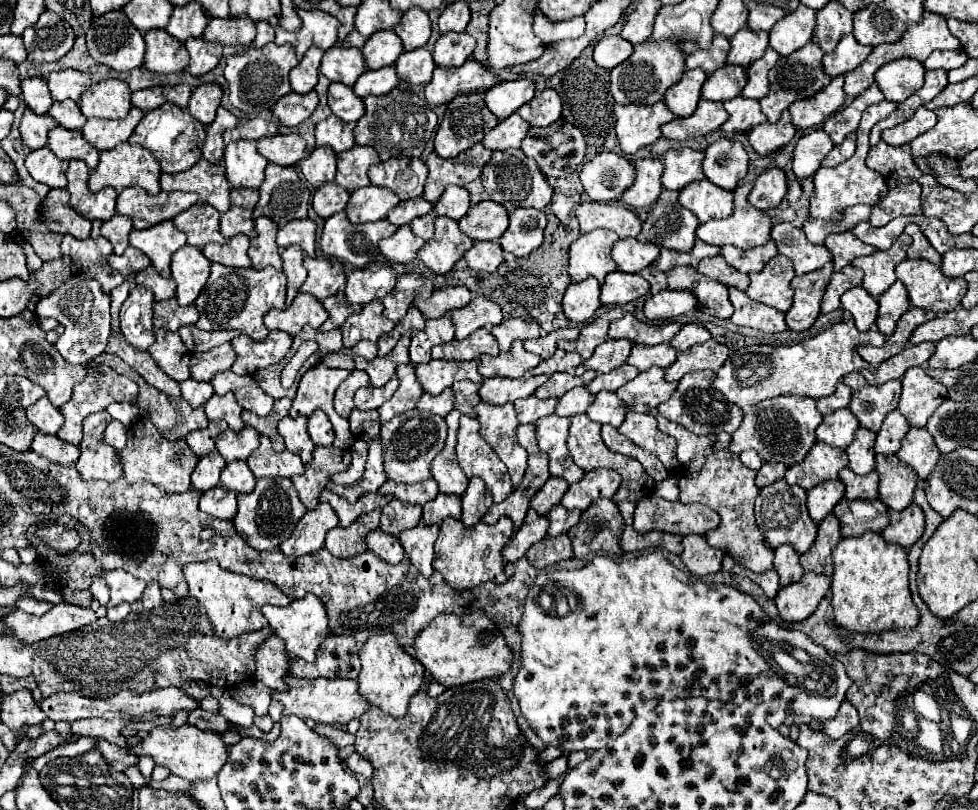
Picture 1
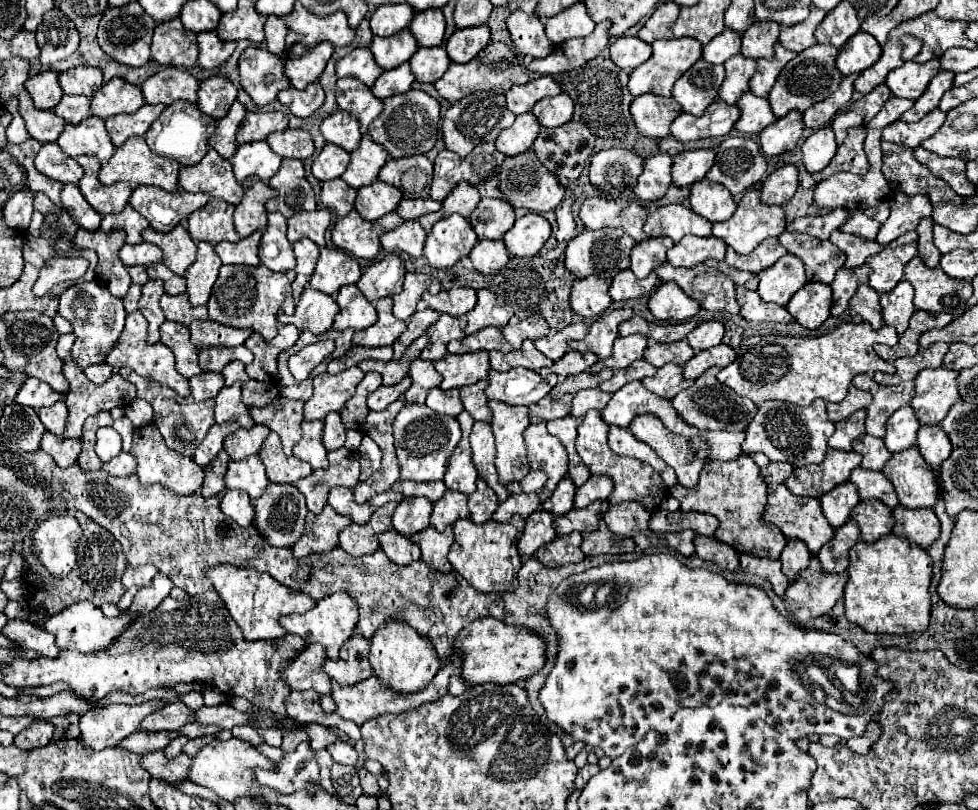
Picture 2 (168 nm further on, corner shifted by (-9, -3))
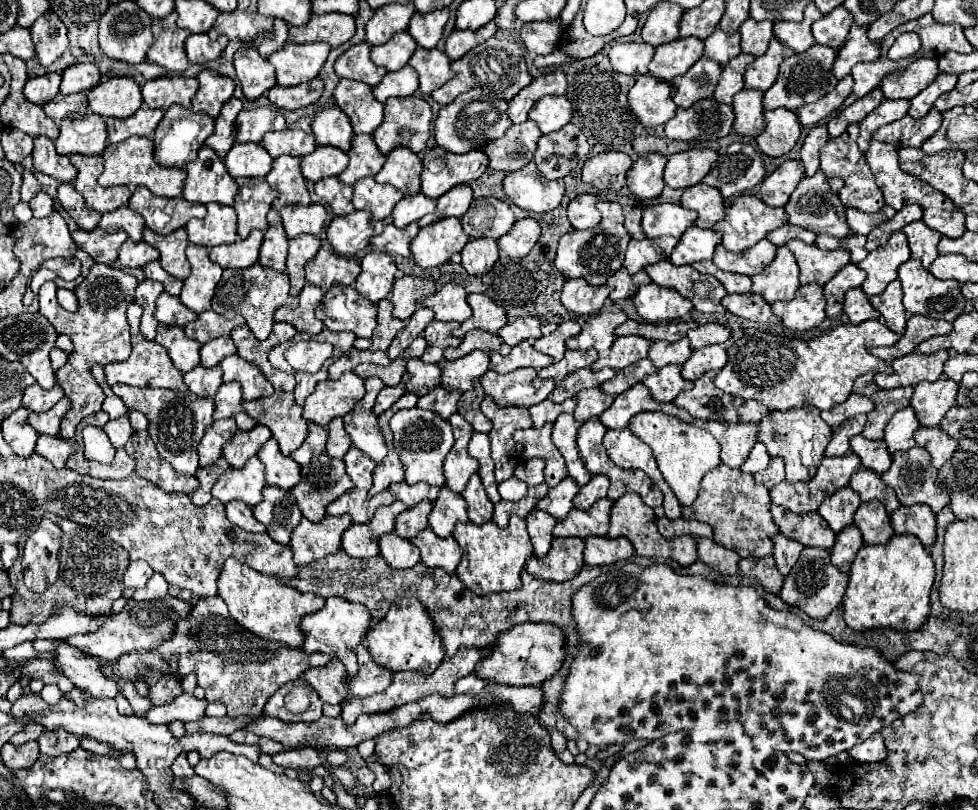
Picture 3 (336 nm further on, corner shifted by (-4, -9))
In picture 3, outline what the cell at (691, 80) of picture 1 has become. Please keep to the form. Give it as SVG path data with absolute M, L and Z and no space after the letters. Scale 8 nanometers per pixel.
M700 58L684 76L672 80L674 86L674 104L680 108L688 108L694 102L708 98L714 94L716 82L720 78L722 66L714 60Z

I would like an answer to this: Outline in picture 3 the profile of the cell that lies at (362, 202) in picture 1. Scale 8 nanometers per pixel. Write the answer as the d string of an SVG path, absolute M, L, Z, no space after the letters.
M366 176L354 184L354 204L358 198L356 210L368 210L376 220L384 220L390 216L392 208L404 194L388 184L378 184L374 178Z

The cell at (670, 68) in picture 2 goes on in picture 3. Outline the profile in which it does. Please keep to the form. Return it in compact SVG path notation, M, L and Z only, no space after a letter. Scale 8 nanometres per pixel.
M678 38L656 48L656 54L648 66L650 74L658 80L672 82L676 76L682 76L694 62L702 58L704 42L698 38Z

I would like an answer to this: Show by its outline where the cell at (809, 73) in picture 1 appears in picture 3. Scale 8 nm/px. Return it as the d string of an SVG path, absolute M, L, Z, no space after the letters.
M814 44L810 50L788 58L784 62L784 66L780 66L780 78L774 82L772 88L768 88L764 92L764 108L774 110L774 108L784 106L788 110L796 110L802 104L816 102L818 98L822 98L824 94L834 90L834 86L838 82L836 76L832 74L834 58L836 58L836 52L828 46L822 46L822 44Z

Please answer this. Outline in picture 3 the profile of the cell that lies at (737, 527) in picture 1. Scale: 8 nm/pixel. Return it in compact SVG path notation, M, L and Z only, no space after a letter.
M720 464L704 474L696 502L682 508L682 516L686 520L700 520L710 524L714 528L714 542L736 550L742 558L760 558L772 554L770 538L778 532L770 514L770 504L768 488L758 486L752 474L744 474L740 468Z

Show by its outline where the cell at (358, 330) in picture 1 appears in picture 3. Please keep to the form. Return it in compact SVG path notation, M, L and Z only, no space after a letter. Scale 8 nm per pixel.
M388 298L378 302L378 326L374 330L374 336L370 340L358 338L354 342L354 348L358 348L358 350L384 350L384 352L388 350L394 336L406 326L404 320L398 320L392 316L392 308L394 308L394 304Z

